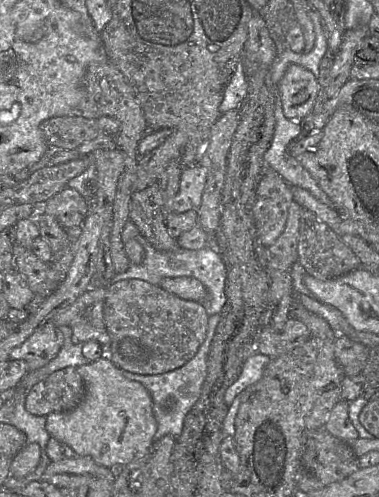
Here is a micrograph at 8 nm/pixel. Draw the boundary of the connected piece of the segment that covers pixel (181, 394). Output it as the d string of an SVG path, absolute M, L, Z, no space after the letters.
M220 314L209 316L207 334L204 342L200 345L193 358L180 368L156 375L140 375L122 371L126 378L141 383L151 394L153 415L157 423L154 441L166 435L171 435L176 439L181 435L184 419L201 394L202 385L207 374L207 357L219 321Z

